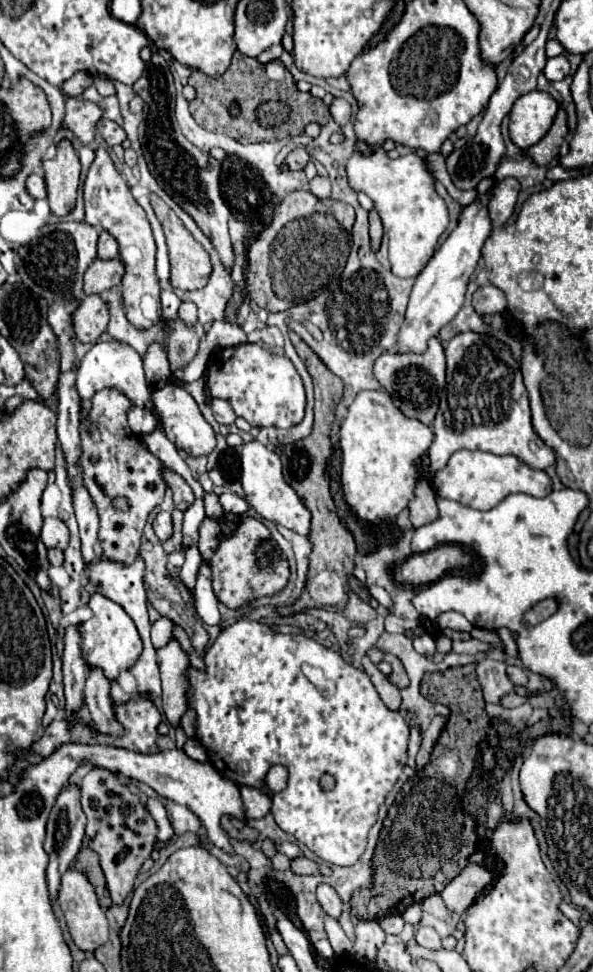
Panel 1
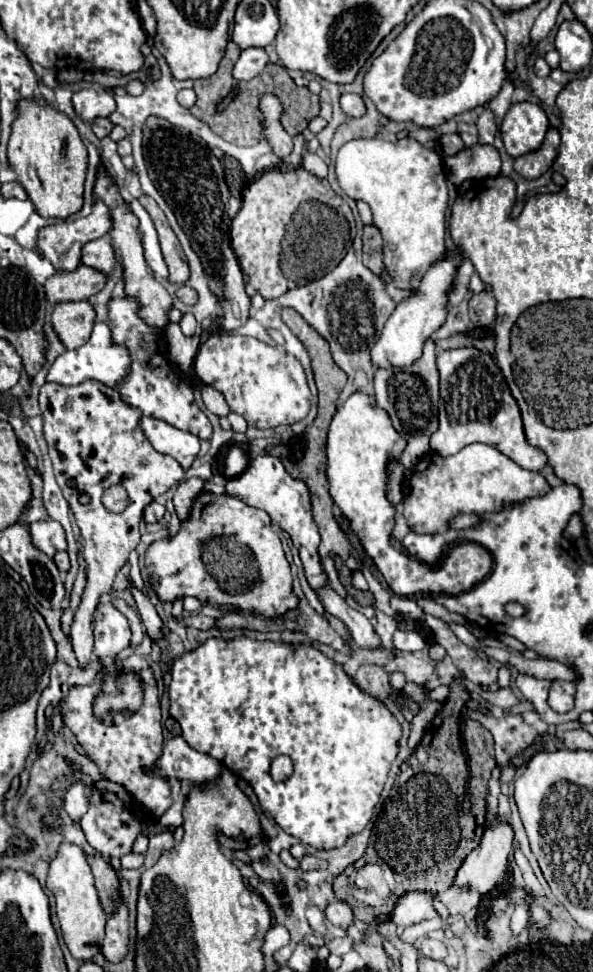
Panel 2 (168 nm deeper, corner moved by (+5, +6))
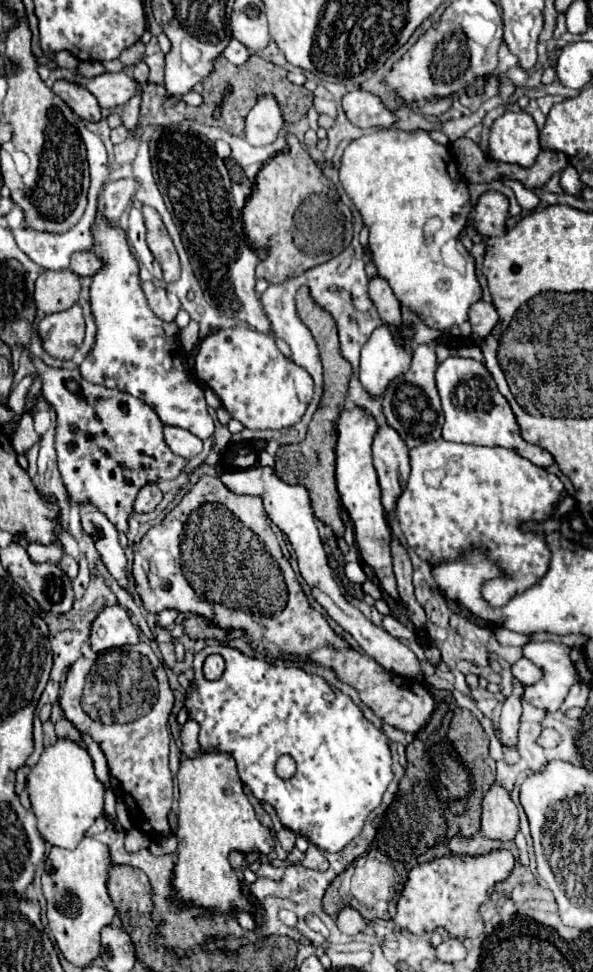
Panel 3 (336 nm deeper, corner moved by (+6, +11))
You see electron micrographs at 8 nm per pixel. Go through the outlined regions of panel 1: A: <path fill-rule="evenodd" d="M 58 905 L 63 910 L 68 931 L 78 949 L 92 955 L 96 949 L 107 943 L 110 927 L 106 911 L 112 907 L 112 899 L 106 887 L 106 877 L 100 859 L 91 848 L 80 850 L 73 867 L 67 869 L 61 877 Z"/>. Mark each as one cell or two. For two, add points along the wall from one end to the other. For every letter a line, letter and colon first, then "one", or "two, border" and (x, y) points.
A: two, border (73, 868), (80, 870), (86, 876), (94, 888), (98, 904), (105, 911)

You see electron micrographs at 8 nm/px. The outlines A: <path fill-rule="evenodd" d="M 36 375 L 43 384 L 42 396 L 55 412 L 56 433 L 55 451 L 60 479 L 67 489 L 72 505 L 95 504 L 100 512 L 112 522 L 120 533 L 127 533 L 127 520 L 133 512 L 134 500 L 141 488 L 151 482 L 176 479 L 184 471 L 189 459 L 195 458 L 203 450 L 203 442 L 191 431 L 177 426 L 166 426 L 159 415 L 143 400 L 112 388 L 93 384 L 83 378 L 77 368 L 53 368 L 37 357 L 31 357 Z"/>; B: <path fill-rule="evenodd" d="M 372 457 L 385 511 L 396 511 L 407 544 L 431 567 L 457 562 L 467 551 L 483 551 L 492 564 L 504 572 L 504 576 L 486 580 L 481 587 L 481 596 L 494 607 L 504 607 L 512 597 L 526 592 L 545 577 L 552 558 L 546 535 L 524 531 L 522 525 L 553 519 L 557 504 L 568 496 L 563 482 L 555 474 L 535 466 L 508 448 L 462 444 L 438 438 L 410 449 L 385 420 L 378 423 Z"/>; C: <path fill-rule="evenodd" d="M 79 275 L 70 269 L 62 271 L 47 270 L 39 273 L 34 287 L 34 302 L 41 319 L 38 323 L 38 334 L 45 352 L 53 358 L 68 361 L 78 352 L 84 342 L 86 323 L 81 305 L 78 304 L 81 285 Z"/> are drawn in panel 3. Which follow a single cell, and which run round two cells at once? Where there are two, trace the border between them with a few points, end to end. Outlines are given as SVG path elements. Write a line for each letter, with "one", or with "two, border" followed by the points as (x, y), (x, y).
A: two, border (164, 425), (163, 439), (166, 445), (174, 453), (188, 460)
B: two, border (410, 449), (410, 472), (403, 489), (396, 498), (394, 509)
C: two, border (77, 303), (75, 302), (61, 311), (41, 316)

